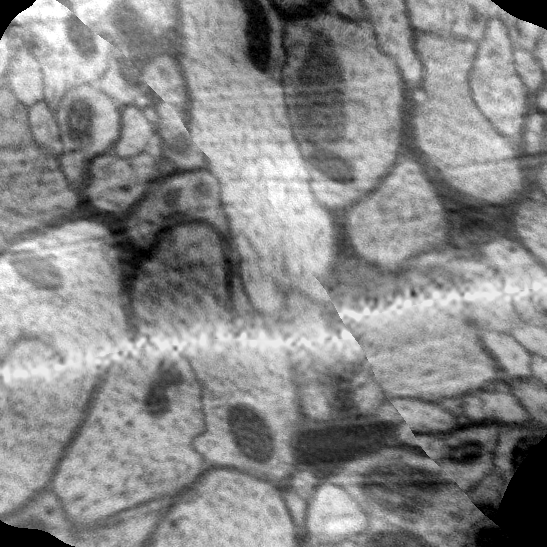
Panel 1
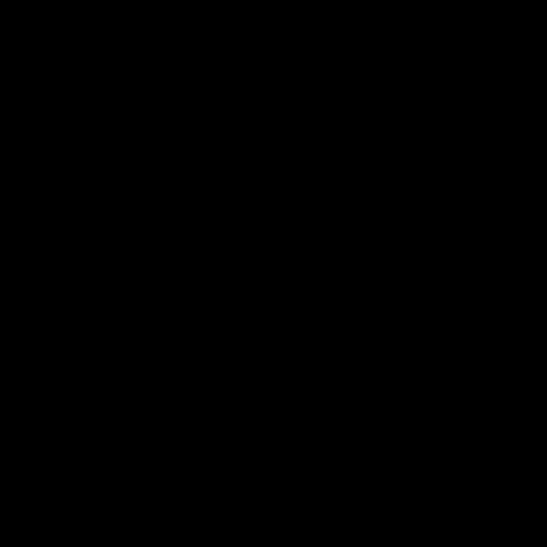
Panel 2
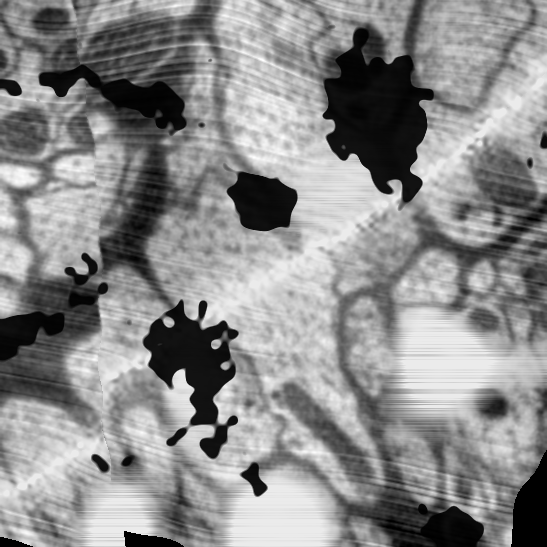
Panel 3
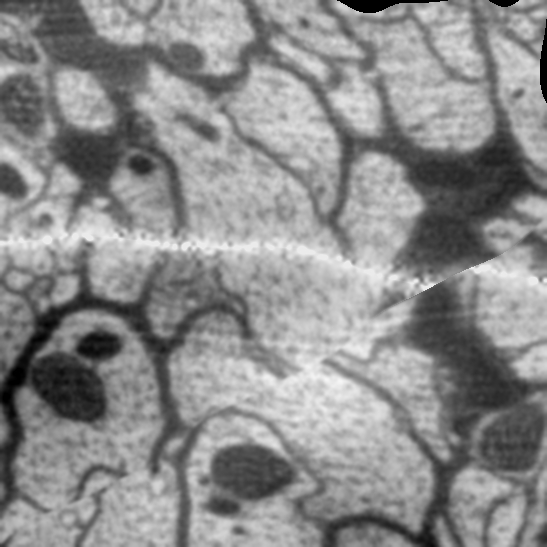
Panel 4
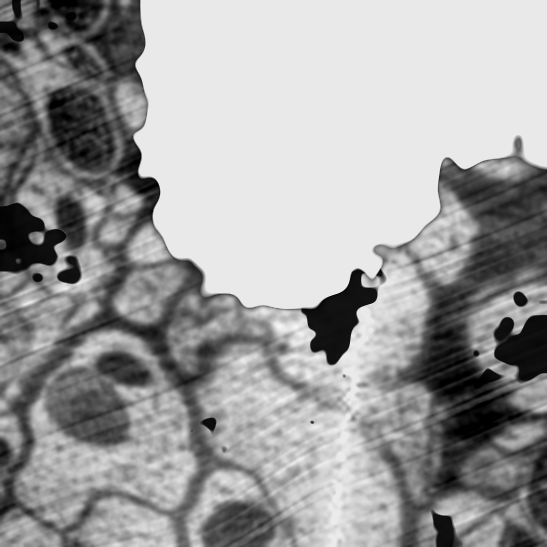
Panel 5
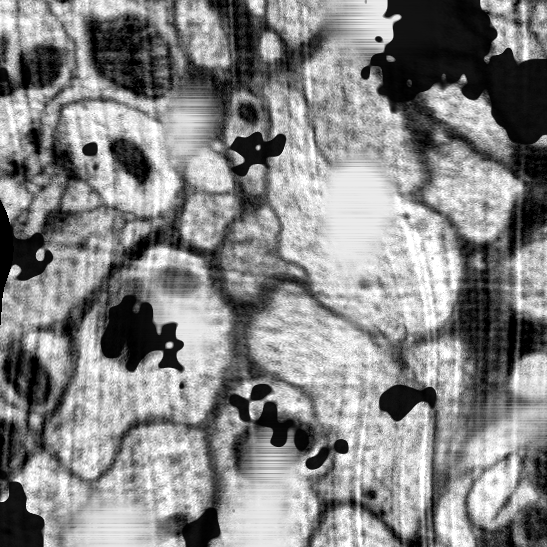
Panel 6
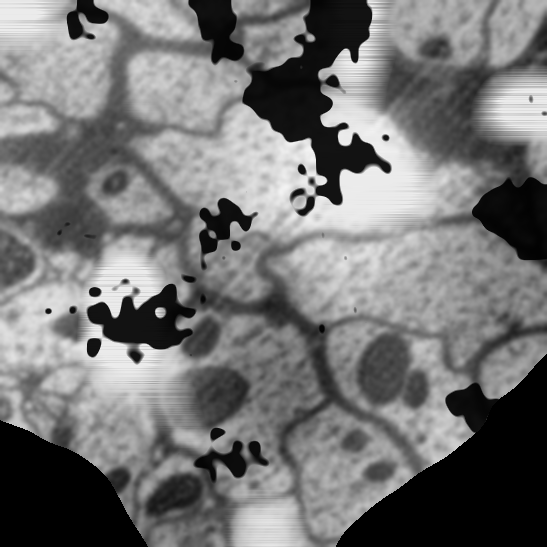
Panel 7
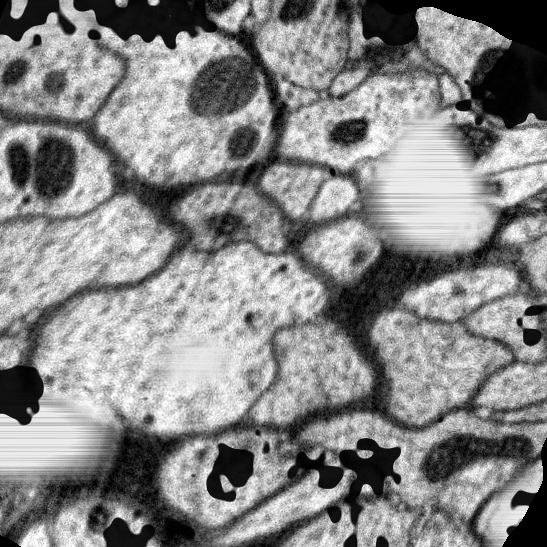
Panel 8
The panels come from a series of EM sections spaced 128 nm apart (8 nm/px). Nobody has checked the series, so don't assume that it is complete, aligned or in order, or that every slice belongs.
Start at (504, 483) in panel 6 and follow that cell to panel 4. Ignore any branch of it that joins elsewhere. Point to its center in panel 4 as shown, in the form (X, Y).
(510, 515)

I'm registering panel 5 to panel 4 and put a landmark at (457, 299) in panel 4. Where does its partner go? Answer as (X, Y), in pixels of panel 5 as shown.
(443, 329)

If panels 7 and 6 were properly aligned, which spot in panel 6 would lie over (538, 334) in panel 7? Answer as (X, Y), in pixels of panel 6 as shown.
(386, 540)

